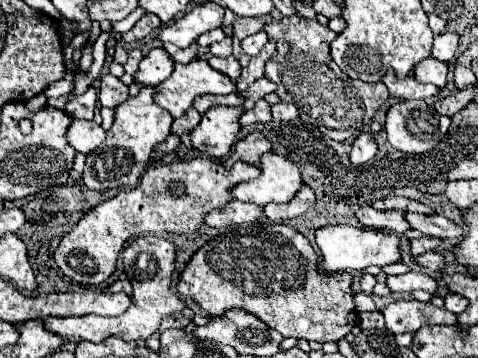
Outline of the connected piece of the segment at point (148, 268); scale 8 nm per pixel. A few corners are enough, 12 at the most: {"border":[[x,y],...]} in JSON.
{"border":[[146,235],[122,253],[134,283],[118,317],[46,317],[64,339],[146,341],[184,311],[172,289],[174,243]]}

